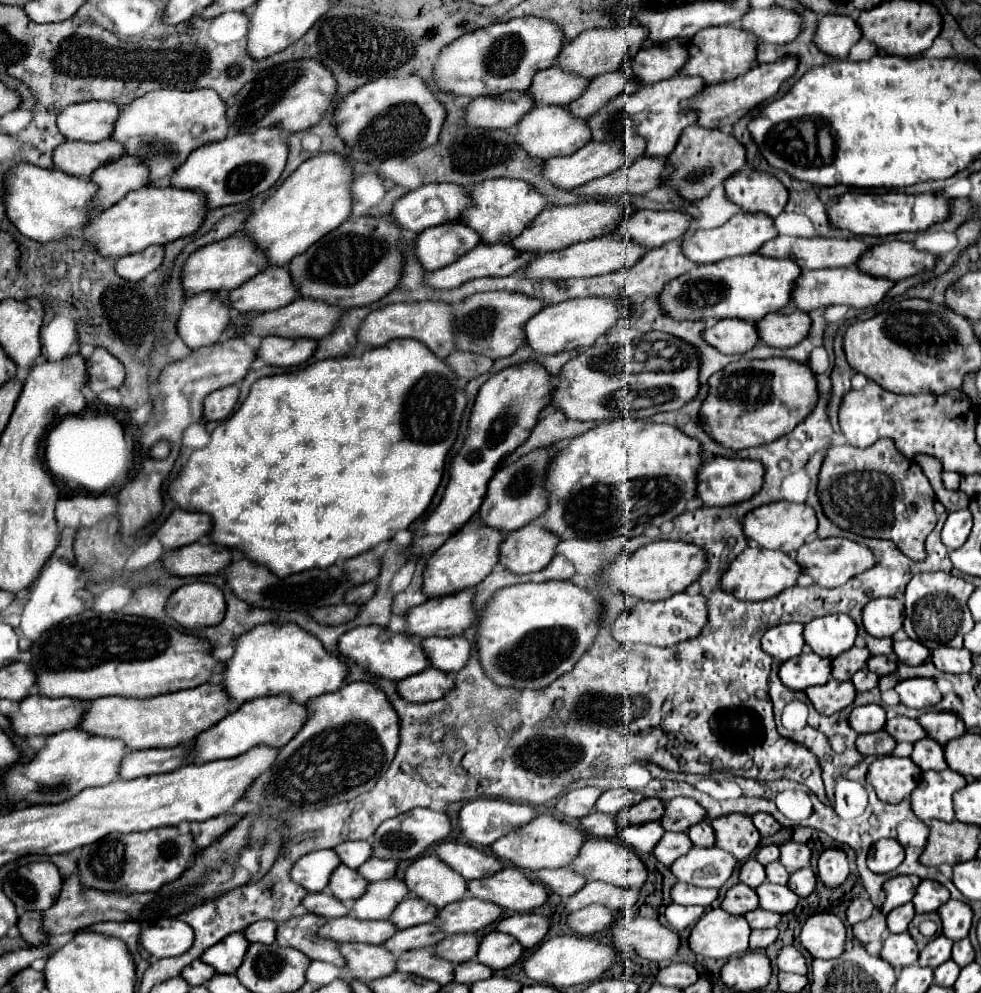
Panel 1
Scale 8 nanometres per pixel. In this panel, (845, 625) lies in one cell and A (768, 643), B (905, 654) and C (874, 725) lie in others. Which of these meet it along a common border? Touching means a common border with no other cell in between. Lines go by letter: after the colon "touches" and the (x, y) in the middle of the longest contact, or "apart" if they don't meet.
A: touches (804, 638)
B: apart
C: apart

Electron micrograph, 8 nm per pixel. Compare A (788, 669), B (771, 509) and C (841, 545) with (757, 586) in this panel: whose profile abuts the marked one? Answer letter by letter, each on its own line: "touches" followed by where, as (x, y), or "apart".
A: apart
B: touches (771, 548)
C: touches (800, 563)

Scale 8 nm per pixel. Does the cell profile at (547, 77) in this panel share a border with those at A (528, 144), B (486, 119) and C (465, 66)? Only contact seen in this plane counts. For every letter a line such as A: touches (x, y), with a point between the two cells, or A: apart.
A: touches (552, 104)
B: touches (532, 97)
C: touches (538, 72)

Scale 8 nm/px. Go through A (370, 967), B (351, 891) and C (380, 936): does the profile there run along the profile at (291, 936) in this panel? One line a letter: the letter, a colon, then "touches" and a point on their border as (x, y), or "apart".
A: touches (342, 954)
B: apart
C: touches (326, 937)

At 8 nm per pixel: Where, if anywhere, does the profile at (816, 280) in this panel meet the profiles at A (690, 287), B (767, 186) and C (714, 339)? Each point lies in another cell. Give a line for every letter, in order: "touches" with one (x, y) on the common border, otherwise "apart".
A: touches (795, 287)
B: apart
C: apart

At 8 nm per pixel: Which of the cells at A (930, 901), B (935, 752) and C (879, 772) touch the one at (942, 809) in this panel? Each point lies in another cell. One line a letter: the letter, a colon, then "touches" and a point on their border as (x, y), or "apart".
A: apart
B: touches (936, 770)
C: touches (916, 786)

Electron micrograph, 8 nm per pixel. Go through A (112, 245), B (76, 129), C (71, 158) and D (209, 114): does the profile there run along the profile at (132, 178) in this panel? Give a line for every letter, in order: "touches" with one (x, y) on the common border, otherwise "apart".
A: touches (126, 196)
B: apart
C: touches (106, 164)
D: touches (146, 163)

